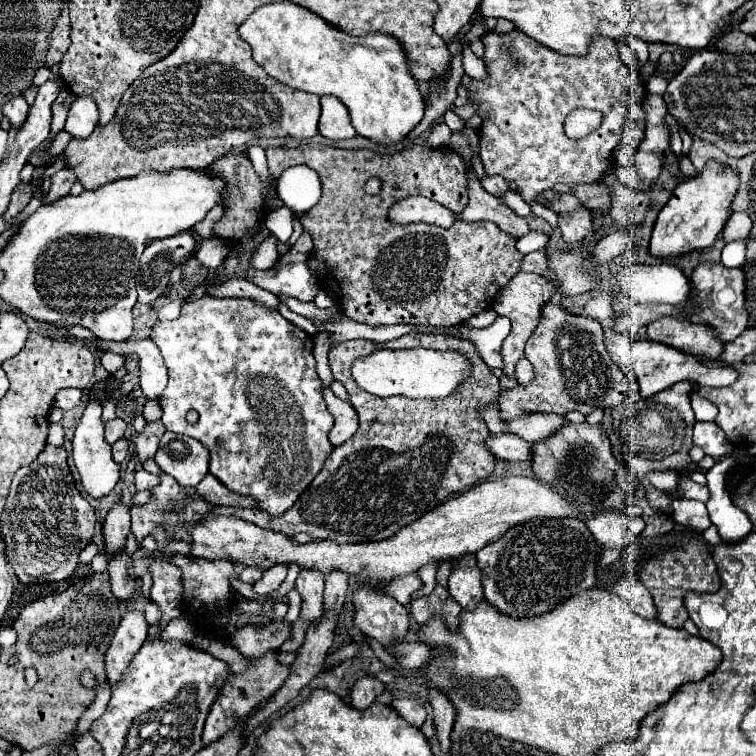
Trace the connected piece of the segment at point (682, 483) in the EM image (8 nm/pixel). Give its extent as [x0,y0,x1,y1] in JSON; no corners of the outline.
[672,472,710,502]

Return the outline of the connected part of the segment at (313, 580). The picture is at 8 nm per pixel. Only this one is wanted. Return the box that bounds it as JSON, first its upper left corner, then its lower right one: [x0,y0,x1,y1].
[296,570,324,622]

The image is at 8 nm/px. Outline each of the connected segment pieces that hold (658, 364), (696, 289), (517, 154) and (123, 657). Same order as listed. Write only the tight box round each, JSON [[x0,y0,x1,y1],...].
[[632,340,736,398],[690,262,748,342],[470,30,646,202],[106,610,148,684]]

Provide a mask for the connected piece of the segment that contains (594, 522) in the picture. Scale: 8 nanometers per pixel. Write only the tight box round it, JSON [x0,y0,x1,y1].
[586,512,644,548]

